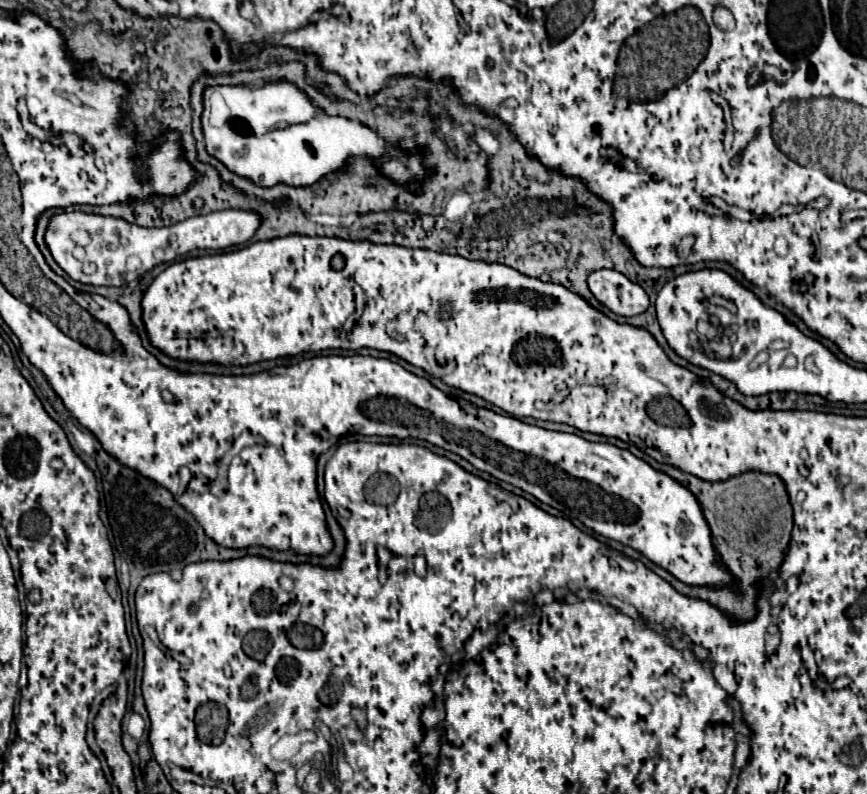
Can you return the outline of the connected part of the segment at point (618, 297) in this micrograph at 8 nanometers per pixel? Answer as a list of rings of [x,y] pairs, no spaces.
[[[594,270],[588,274],[588,286],[598,302],[620,316],[636,316],[650,304],[648,294],[616,270]]]

